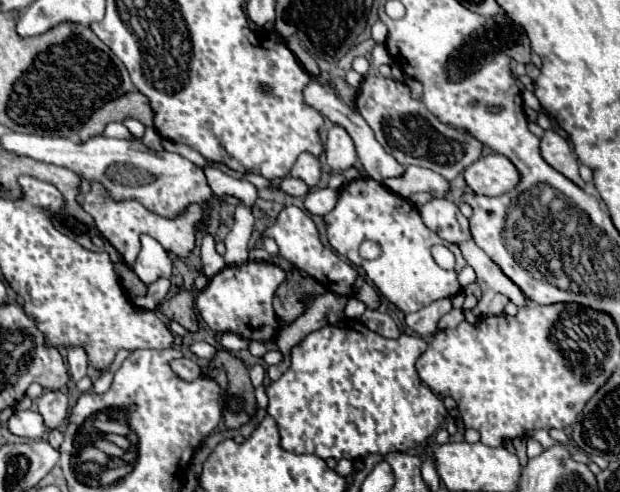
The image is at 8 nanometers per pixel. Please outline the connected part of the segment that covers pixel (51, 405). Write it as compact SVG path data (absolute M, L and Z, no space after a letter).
M45 391L37 399L37 411L47 427L47 441L55 449L59 449L59 445L63 443L63 433L59 431L59 425L67 417L67 407L69 407L67 395L61 391Z

